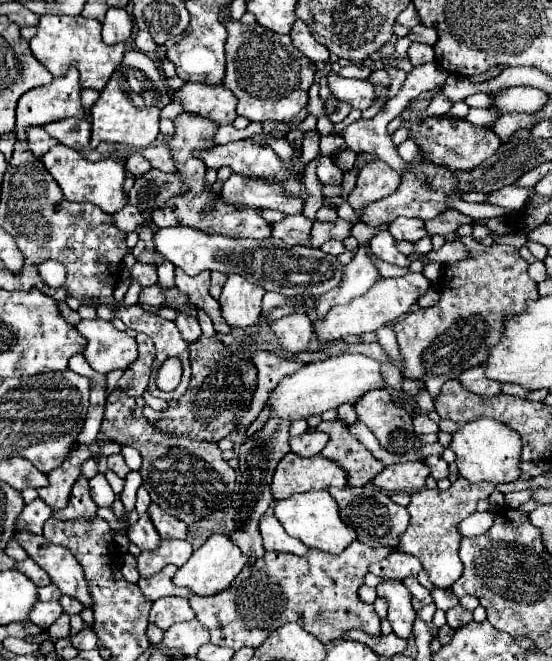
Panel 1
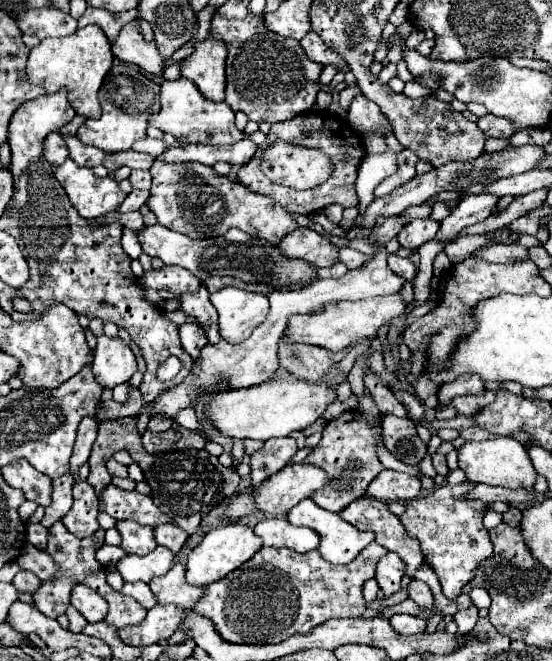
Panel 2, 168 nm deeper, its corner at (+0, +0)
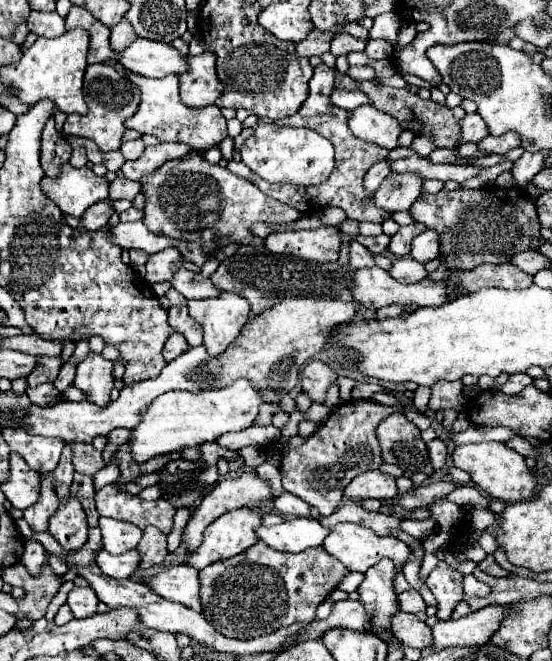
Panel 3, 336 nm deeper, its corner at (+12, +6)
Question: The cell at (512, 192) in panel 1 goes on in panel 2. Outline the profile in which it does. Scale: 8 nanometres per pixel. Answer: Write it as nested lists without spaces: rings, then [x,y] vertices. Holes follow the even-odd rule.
[[[476,194],[476,196],[462,198],[456,210],[452,210],[450,216],[440,222],[436,240],[452,242],[466,226],[486,220],[492,214],[492,206],[496,206],[498,200],[500,200],[498,196],[490,196],[490,194]]]

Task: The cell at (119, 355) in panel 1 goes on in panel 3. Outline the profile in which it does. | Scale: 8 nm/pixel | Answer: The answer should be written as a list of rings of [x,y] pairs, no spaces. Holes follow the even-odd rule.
[[[90,352],[76,370],[74,386],[86,394],[88,402],[106,406],[110,402],[110,390],[114,388],[114,360],[106,360],[102,354]]]

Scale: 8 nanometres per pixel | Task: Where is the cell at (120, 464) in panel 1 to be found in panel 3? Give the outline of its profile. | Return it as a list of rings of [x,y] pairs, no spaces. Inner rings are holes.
[[[72,444],[72,450],[74,450],[74,468],[82,474],[94,476],[98,470],[106,466],[102,452],[94,450],[90,444]]]

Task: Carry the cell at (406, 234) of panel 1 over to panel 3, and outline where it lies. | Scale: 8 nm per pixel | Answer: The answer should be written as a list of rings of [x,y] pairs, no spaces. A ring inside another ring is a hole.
[[[420,222],[410,224],[410,226],[402,226],[402,228],[392,236],[392,240],[390,240],[390,246],[388,246],[390,254],[394,254],[394,256],[406,256],[406,254],[410,252],[410,242],[412,242],[412,238],[418,236],[420,232],[424,232],[424,230],[426,230],[426,226],[420,224]]]

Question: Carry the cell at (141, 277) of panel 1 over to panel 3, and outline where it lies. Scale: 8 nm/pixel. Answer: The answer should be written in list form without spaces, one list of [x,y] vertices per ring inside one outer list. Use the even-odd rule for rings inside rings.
[[[186,268],[174,270],[170,284],[174,290],[178,290],[188,300],[190,298],[208,298],[218,292],[218,288],[214,288],[214,284],[208,278],[204,278],[198,272],[190,272]]]

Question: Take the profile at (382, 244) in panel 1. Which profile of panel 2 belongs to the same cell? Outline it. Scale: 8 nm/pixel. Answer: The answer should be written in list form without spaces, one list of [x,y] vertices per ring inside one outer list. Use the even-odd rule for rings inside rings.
[[[390,254],[390,256],[388,256],[388,266],[390,266],[398,276],[402,276],[402,278],[408,280],[408,282],[412,282],[414,276],[416,276],[416,266],[414,266],[414,262],[412,262],[410,258],[400,258],[400,256],[396,256],[396,254]]]

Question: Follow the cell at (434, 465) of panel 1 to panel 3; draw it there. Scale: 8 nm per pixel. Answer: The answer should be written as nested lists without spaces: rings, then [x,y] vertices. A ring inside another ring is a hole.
[[[434,438],[434,440],[428,444],[428,456],[430,456],[430,462],[432,462],[432,468],[434,468],[434,470],[440,470],[440,468],[444,466],[446,454],[448,454],[448,450],[446,450],[446,446],[444,446],[442,440]]]

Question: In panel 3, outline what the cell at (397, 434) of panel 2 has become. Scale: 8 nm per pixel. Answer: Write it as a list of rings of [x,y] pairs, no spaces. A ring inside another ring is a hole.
[[[394,412],[392,416],[386,416],[378,424],[376,436],[384,462],[398,464],[410,472],[432,474],[432,464],[428,460],[426,444],[420,438],[420,430],[410,420],[406,420],[404,414]]]

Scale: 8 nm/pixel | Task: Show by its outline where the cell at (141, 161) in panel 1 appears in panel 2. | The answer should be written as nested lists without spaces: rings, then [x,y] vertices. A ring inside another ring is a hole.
[[[132,170],[130,182],[132,182],[134,190],[150,190],[150,186],[152,186],[152,178],[150,178],[148,170]]]

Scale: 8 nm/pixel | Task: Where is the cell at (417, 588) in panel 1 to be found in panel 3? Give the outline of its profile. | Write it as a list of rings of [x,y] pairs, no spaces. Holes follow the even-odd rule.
[[[410,588],[410,590],[402,592],[402,594],[398,594],[398,604],[400,604],[400,610],[412,612],[420,620],[426,620],[426,604],[424,604],[424,600],[422,600],[418,590]]]

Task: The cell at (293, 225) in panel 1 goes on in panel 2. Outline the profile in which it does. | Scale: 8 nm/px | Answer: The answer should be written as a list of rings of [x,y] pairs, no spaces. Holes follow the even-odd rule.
[[[296,228],[294,232],[286,234],[278,248],[286,258],[310,262],[316,268],[332,266],[338,262],[338,248],[328,238],[310,228]]]

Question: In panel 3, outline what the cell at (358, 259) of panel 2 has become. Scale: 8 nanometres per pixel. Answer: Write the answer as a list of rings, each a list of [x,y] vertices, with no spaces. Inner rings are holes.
[[[356,240],[350,242],[348,260],[350,260],[350,268],[368,268],[368,266],[374,266],[370,252],[360,242],[356,242]]]

